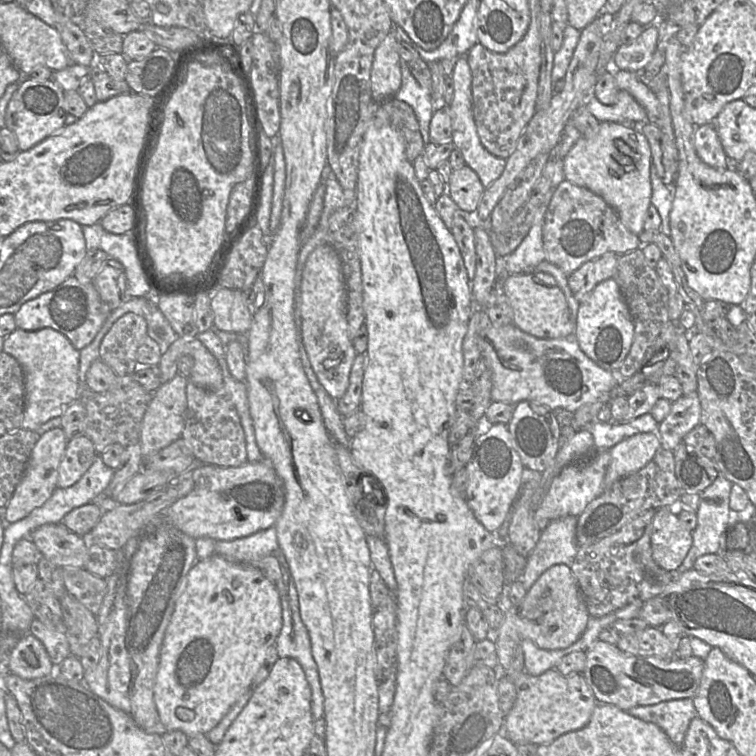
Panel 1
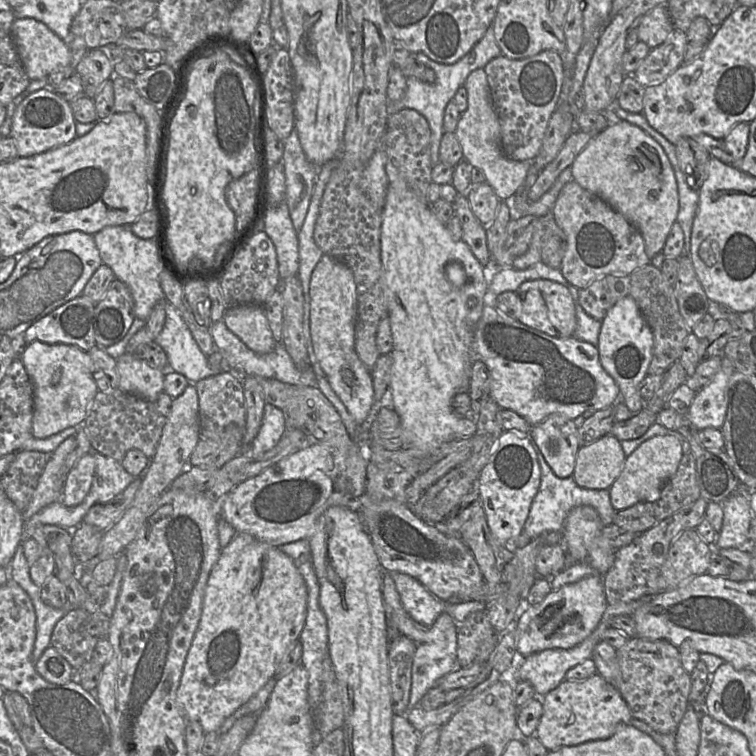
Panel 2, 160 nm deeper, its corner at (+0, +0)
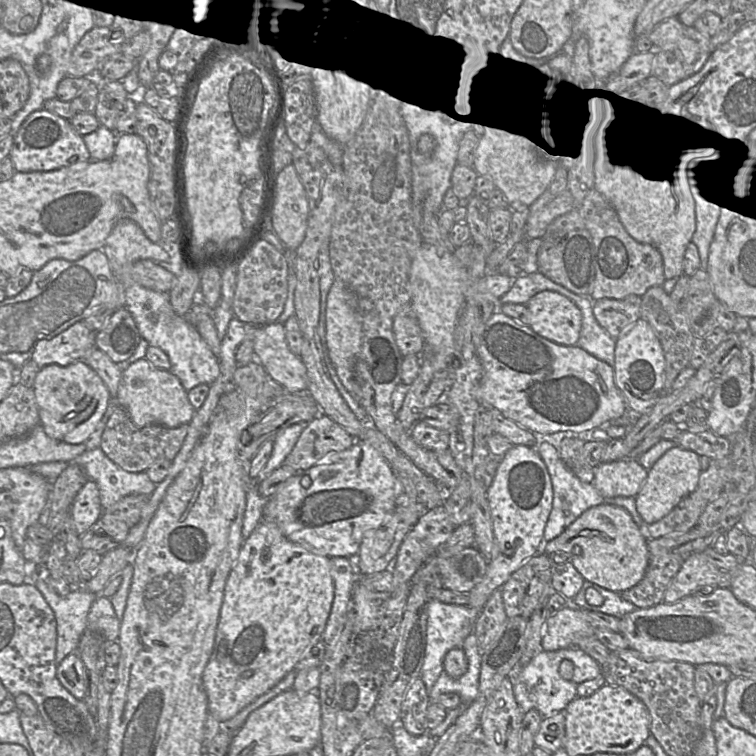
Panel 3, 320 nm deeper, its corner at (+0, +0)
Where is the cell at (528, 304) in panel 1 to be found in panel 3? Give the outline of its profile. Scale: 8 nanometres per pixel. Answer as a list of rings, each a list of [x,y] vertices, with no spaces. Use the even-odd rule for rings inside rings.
[[[545,290],[535,294],[526,304],[530,327],[538,335],[560,345],[577,345],[582,314],[568,297]]]

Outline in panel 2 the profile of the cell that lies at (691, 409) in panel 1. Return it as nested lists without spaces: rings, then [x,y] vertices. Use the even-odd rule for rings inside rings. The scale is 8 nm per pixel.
[[[726,357],[721,359],[721,369],[704,388],[696,391],[695,397],[686,414],[688,420],[698,429],[720,429],[724,423],[728,408],[728,383],[735,371],[734,363]]]

